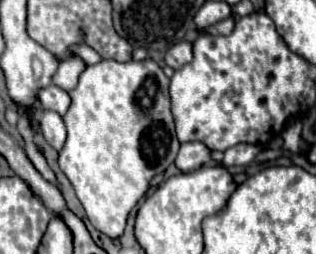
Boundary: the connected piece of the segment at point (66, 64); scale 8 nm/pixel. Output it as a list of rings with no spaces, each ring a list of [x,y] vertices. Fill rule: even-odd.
[[[79,56],[69,58],[69,60],[61,60],[59,68],[53,76],[53,84],[63,90],[73,90],[77,86],[77,78],[83,72],[83,68],[85,68],[85,62]]]

